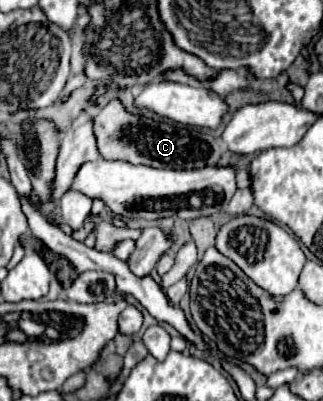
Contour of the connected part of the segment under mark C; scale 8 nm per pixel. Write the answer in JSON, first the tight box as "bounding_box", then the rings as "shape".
{"bounding_box":[94,98,220,170],"shape":[[[112,98],[94,114],[94,136],[98,152],[104,160],[122,160],[128,164],[144,164],[152,168],[192,170],[218,164],[220,146],[218,140],[202,128],[158,122],[146,116],[132,114],[118,98]]]}

